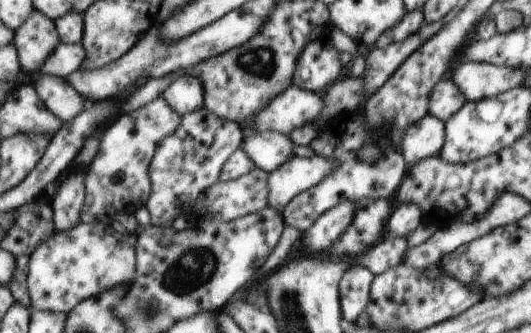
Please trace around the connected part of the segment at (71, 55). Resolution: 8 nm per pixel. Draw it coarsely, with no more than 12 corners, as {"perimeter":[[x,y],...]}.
{"perimeter":[[61,41],[40,73],[65,78],[80,69],[82,44]]}

